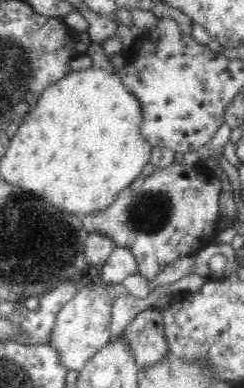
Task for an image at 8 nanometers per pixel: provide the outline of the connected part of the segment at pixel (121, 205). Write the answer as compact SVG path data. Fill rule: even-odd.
M179 160L166 168L158 169L155 175L144 179L139 177L134 184L130 184L114 204L108 208L98 210L84 216L84 228L90 233L100 232L114 240L117 246L130 248L136 258L139 274L152 280L160 274L164 267L178 257L198 254L212 242L212 236L216 234L217 225L220 222L218 200L222 192L222 183L218 176L206 166L204 161L194 165L186 165Z

